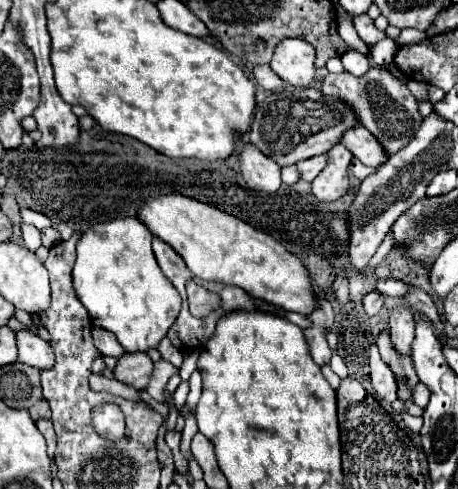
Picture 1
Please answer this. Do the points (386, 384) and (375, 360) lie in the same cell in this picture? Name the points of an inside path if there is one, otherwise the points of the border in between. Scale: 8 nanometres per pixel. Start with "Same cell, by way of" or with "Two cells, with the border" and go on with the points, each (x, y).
Same cell, by way of (386, 371)

